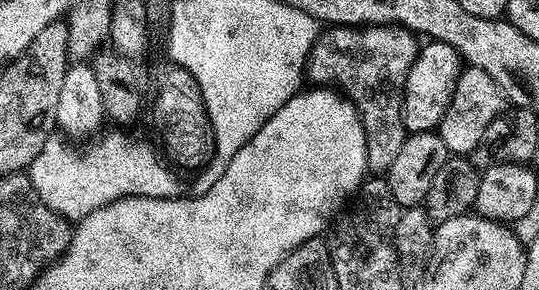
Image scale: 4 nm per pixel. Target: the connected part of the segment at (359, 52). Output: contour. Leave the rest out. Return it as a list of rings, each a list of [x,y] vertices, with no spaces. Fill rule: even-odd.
[[[371,25],[322,32],[309,54],[308,80],[332,83],[361,112],[370,170],[389,170],[391,159],[399,155],[399,147],[403,147],[405,142],[407,134],[401,118],[401,97],[405,93],[407,75],[411,71],[411,63],[415,63],[418,48],[419,41],[412,29],[402,29],[400,25]]]

